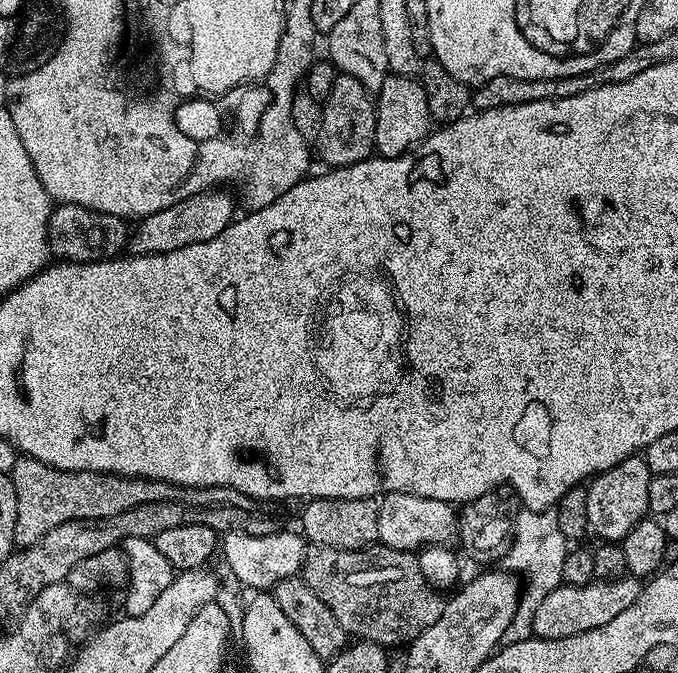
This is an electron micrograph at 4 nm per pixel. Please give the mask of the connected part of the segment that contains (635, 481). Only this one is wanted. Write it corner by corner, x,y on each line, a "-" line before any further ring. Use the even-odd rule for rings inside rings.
640,454
626,458
618,462
618,466
593,476
587,485
586,494
586,518
591,535
601,536
599,539
604,542
623,541
624,536
630,534
630,530
634,530
634,526
638,526
638,522
649,515
648,503
652,500
652,483
654,483
652,472
648,469
648,463
644,461
643,455

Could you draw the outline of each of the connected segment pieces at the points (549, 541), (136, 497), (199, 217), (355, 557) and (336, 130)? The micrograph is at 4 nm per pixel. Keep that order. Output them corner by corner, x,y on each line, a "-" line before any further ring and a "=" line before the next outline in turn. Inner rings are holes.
522,510
516,516
516,528
512,531
512,545
508,547
502,564
507,571
523,577
526,583
520,594
520,605
514,614
514,620
510,622
510,626
506,626
506,632
502,634
501,645
522,642
533,635
534,614
538,610
538,606
542,606
542,598
546,598
546,594
550,594
550,590
560,587
564,579
562,566
569,551
569,541
564,539
562,526
558,526
555,511
529,512
=
17,455
10,471
14,494
18,494
17,545
38,542
42,534
72,519
110,518
122,510
134,511
158,503
183,504
188,508
238,506
253,510
254,501
245,492
233,488
182,488
175,491
162,480
145,480
138,476
113,476
110,472
60,472
32,456
-
176,492
176,493
172,493
=
207,188
198,191
190,198
176,202
174,206
168,206
165,210
158,210
156,214
143,217
137,224
137,230
133,231
130,238
130,248
135,255
148,255
150,253
169,253
171,250
180,250
184,246
190,246
197,242
206,242
222,232
235,219
234,202
231,196
222,191
=
375,543
358,550
312,546
305,551
304,581
330,606
349,637
391,646
411,642
442,618
445,597
429,584
411,552
=
340,72
334,78
334,87
322,102
322,108
332,112
336,108
337,116
324,112
320,116
320,129
316,132
316,152
332,168
344,168
348,164
357,164
369,159
376,152
376,105
373,93
369,92
358,78

